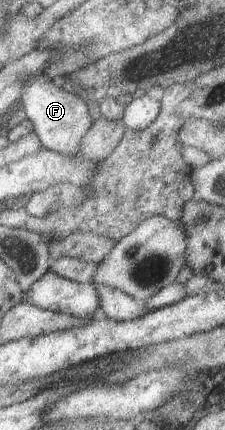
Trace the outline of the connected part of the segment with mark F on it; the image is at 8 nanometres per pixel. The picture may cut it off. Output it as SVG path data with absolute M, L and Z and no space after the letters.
M35 74L25 82L20 103L25 108L26 117L33 122L35 133L41 138L44 147L65 155L77 154L81 150L83 136L94 124L89 104L81 96L73 91L63 90L57 81L45 74Z

